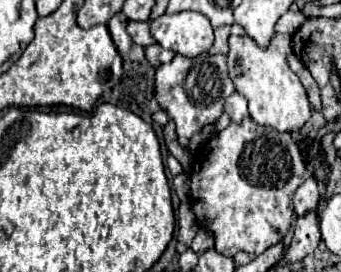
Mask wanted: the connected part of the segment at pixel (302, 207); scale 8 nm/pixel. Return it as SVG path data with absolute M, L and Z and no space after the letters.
M315 177L305 179L305 183L295 191L293 195L293 207L297 215L305 215L307 211L315 209L319 203L321 195L319 195L319 183Z

